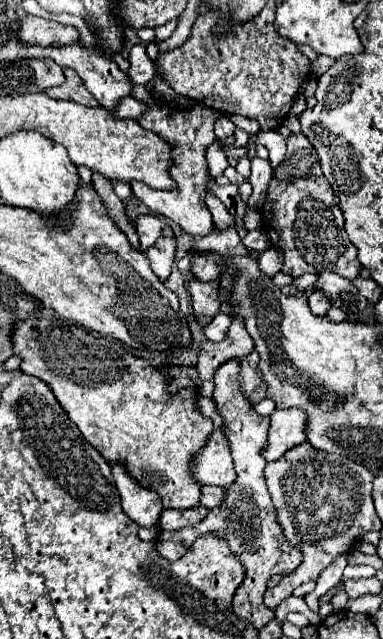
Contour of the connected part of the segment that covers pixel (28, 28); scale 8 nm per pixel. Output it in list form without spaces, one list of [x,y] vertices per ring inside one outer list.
[[[36,16],[22,18],[20,24],[20,40],[26,46],[70,46],[78,44],[78,30],[72,26],[62,26],[58,22],[48,22]]]

